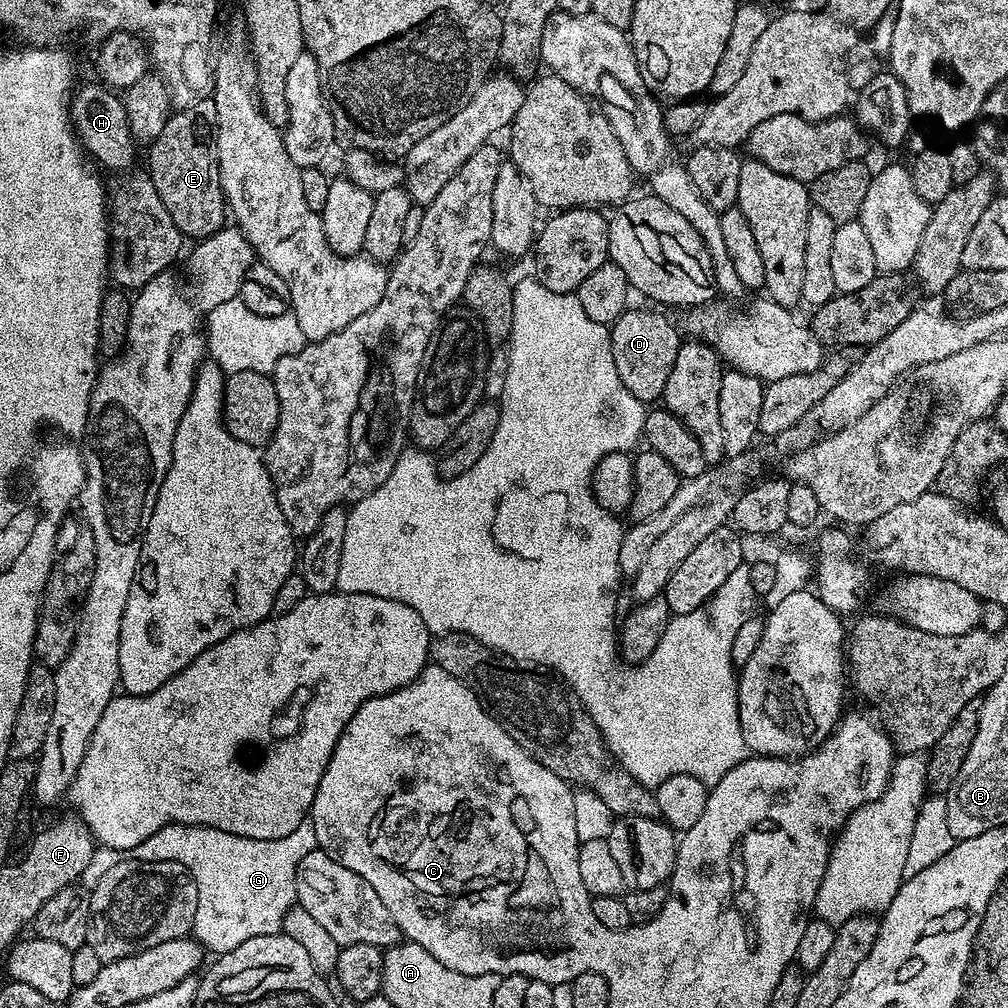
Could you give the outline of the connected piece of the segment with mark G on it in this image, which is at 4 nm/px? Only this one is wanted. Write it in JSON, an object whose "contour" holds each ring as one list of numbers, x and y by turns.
{"contour":[[311,819,300,823,298,830,286,834,286,838,277,840,242,838,197,824,168,824,124,853,117,848,97,847,86,870,82,870,79,883,92,889,110,866,118,866,124,859,178,862,186,866,198,886,198,910,194,910,191,935,209,953,219,954,250,942,250,938,281,935,286,914,297,903,295,878,299,863,316,849]]}

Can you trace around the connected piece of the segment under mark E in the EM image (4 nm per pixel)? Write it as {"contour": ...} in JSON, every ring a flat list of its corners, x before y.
{"contour":[[211,98,203,100,202,102,194,102,194,106,186,106,185,108,173,111,169,116,166,126,162,126,162,134,158,134,158,138,147,149,148,165,146,171,149,178,152,180,154,187,158,190,158,195,162,200,166,210,170,212,170,217,174,220,174,225,183,233,185,237,196,236,195,238,203,238,214,234,220,228,225,227,226,224,226,201,224,199,224,191,220,185,220,171,218,170,218,158,216,157,216,123,218,122,218,110,214,110,214,102]]}

